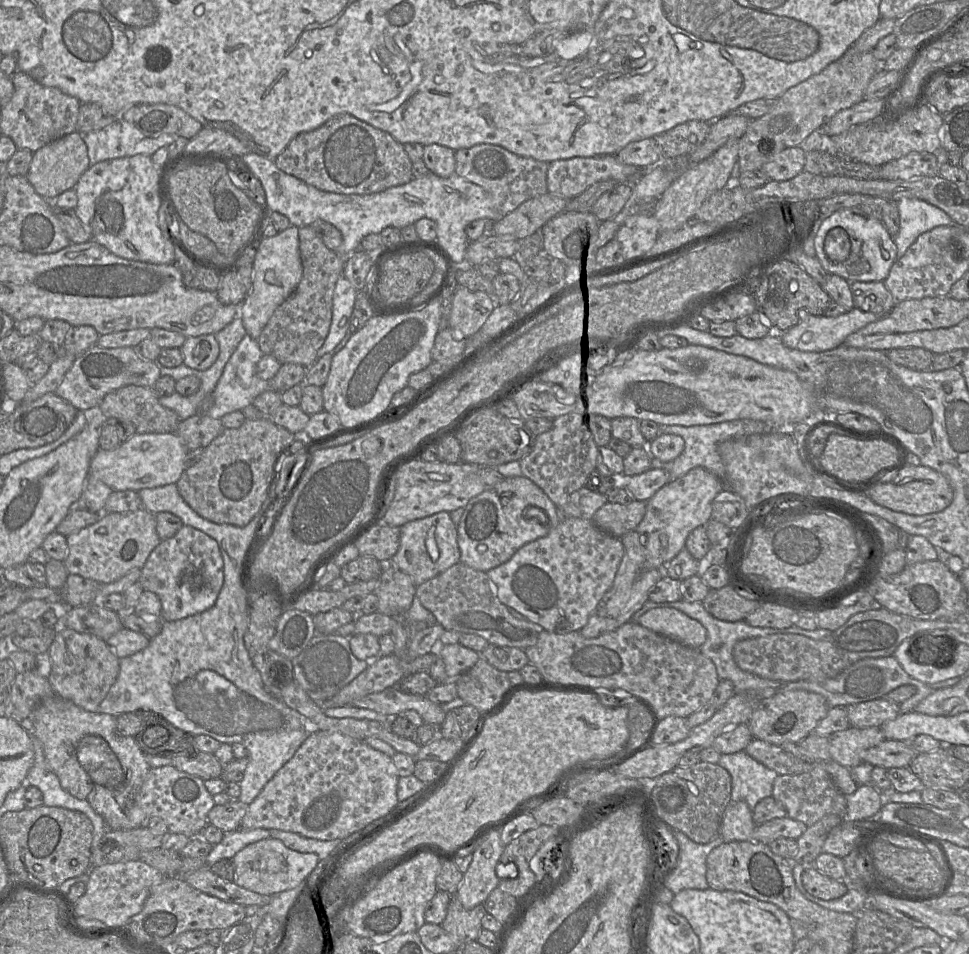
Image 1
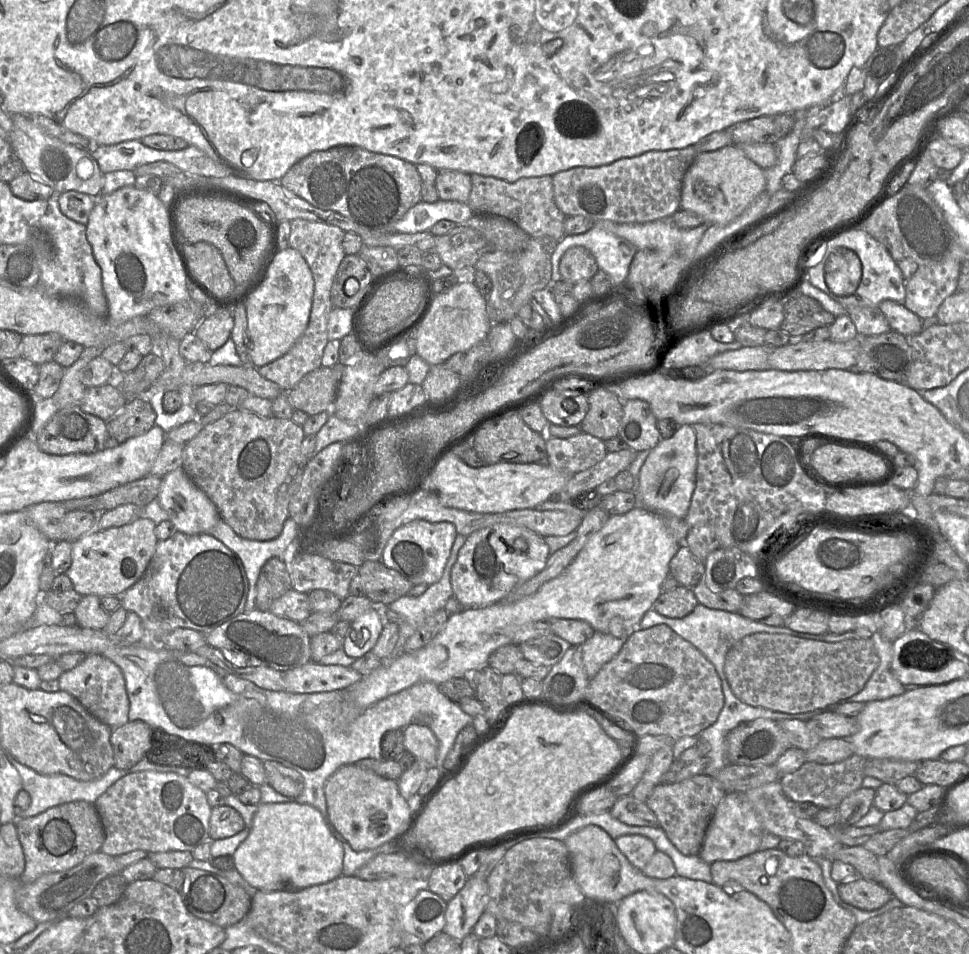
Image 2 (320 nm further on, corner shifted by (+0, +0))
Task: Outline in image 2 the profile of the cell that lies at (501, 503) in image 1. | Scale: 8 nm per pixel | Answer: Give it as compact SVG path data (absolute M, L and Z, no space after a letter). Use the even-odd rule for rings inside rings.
M495 524L469 535L451 569L455 599L464 608L482 608L500 602L545 568L550 551L544 538L526 527L507 524Z

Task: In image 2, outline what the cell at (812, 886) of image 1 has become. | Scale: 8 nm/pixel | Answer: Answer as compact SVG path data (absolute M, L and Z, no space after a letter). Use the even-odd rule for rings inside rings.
M862 877L838 883L841 899L861 910L875 910L888 902L893 895L880 883Z

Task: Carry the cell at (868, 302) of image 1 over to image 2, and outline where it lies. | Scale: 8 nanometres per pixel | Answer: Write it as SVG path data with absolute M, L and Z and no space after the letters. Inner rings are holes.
M884 300L878 307L884 313L893 331L911 337L924 329L924 321L907 309L904 304L893 300Z

